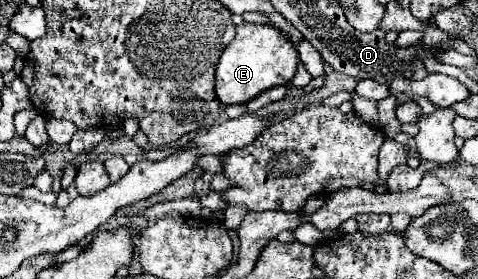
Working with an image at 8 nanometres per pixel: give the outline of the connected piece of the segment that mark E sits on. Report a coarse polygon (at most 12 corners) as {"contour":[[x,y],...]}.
{"contour":[[241,23],[215,71],[223,105],[285,85],[299,55],[277,29]]}

